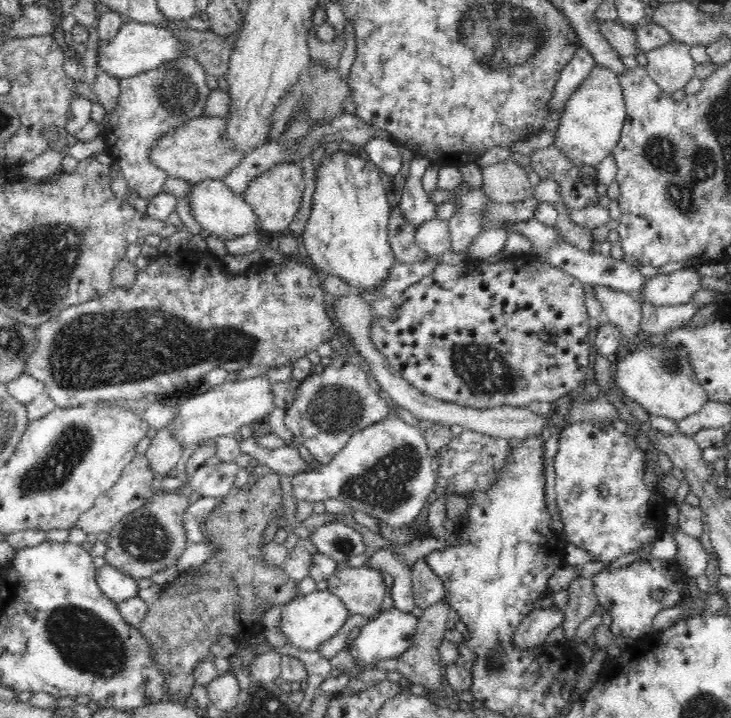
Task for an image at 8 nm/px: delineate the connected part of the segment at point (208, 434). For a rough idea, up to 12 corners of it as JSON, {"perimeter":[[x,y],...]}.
{"perimeter":[[266,375],[187,397],[168,426],[188,448],[255,427],[276,407]]}

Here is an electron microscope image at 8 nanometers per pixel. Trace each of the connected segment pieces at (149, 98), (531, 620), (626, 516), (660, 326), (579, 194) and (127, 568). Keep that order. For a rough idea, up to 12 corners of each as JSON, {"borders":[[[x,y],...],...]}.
{"borders":[[[186,49],[120,79],[100,132],[127,188],[162,192],[164,135],[204,116],[212,89]],[[556,606],[533,609],[512,634],[522,650],[546,644],[564,620]],[[620,418],[560,434],[568,541],[614,562],[670,532]],[[639,293],[643,332],[662,333],[685,326],[705,304],[656,306]],[[555,144],[533,151],[534,177],[558,182],[569,214],[598,206],[597,180]],[[152,491],[112,530],[106,564],[134,580],[176,565],[190,499]]]}

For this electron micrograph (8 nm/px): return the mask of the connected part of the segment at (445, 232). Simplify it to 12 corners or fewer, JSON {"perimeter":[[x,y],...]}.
{"perimeter":[[449,220],[417,228],[415,239],[427,258],[451,246]]}

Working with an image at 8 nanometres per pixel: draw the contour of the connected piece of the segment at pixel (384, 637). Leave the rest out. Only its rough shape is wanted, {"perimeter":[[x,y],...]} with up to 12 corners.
{"perimeter":[[396,607],[361,628],[349,653],[352,670],[328,678],[320,690],[340,692],[368,664],[402,655],[418,618]]}

